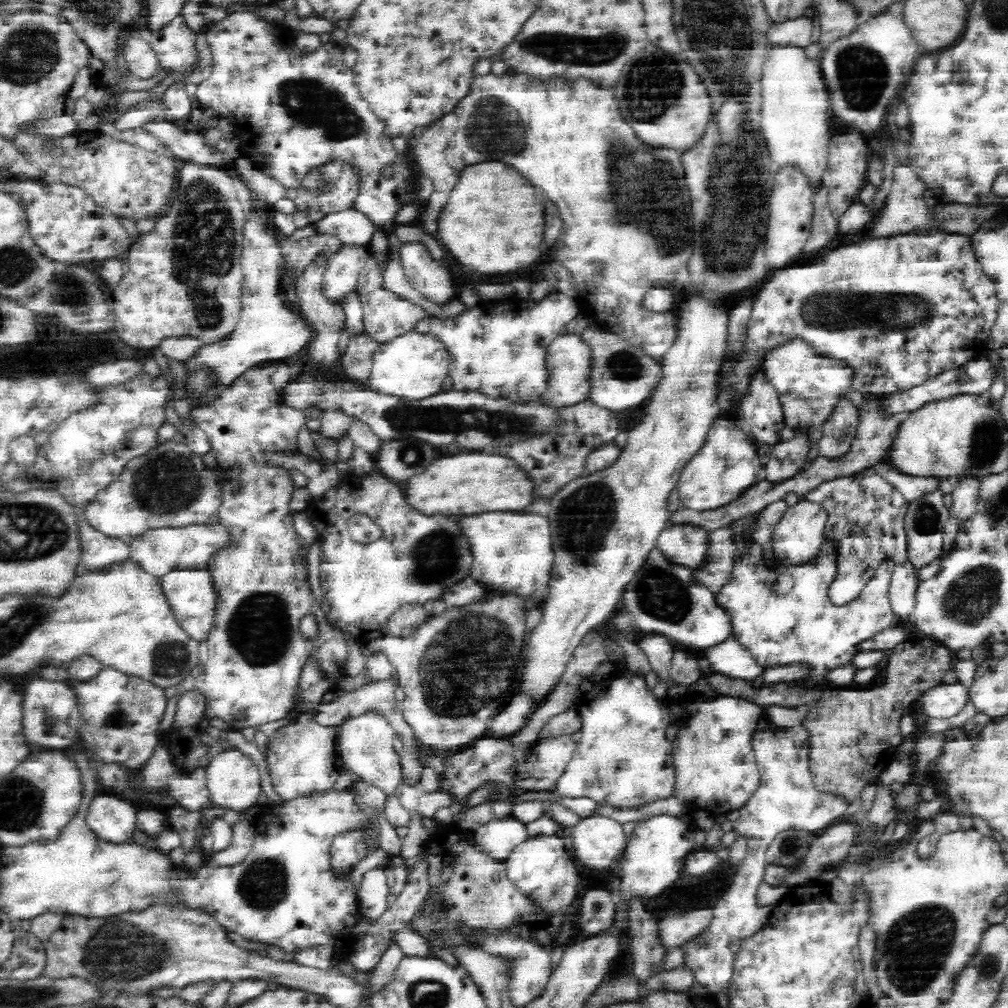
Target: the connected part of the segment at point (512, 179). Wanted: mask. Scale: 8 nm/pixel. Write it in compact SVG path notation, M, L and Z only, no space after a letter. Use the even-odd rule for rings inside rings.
M490 161L468 166L442 209L436 238L458 262L482 274L514 272L540 256L544 200L546 194L532 186L514 166Z

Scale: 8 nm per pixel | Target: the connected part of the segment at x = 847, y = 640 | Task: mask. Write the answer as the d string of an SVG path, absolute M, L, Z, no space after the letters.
M750 514L729 524L735 547L732 574L715 594L715 599L732 615L733 638L751 652L754 660L762 668L792 666L792 664L802 666L802 662L805 662L808 677L799 680L798 683L812 686L826 685L826 676L832 670L852 665L854 656L860 654L862 642L896 624L897 618L889 599L889 586L895 563L890 557L884 558L884 562L880 562L876 574L864 585L860 594L850 602L838 606L828 600L828 588L838 573L836 560L839 558L839 543L836 540L825 541L816 558L805 564L776 563L775 560L772 562L763 554L762 547L749 538L759 522L758 518L758 514Z

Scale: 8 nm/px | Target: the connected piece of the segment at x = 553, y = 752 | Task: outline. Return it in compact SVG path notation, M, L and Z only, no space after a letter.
M571 735L560 736L560 738L546 738L537 740L534 746L524 750L514 750L509 738L482 738L478 742L472 742L466 750L458 754L446 755L442 759L444 773L440 776L443 788L439 792L448 792L456 795L456 799L471 795L478 786L486 781L498 781L501 784L499 794L486 798L486 802L498 798L508 798L510 788L518 786L525 792L552 792L556 786L556 780L565 771L570 762L577 743Z

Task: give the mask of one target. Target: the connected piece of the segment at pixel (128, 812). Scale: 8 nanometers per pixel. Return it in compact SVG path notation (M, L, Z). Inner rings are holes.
M109 792L96 795L88 808L86 822L100 839L112 844L134 844L136 814L140 807Z

